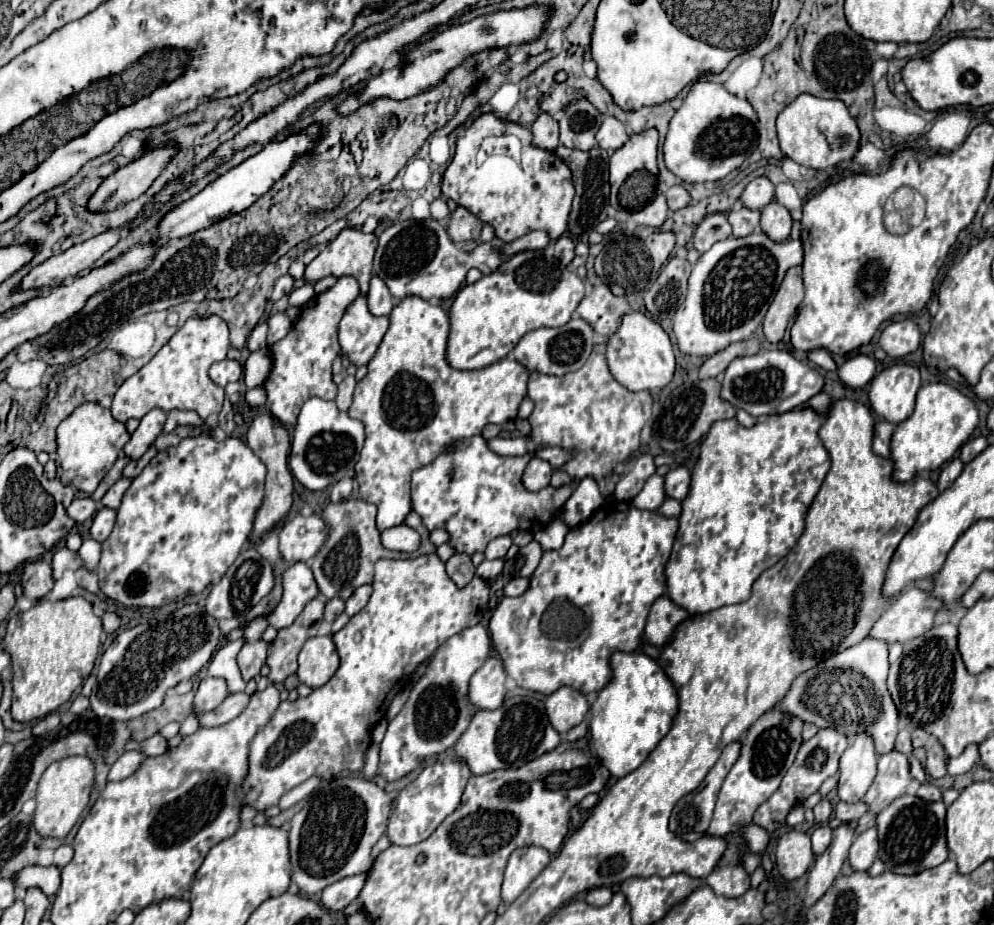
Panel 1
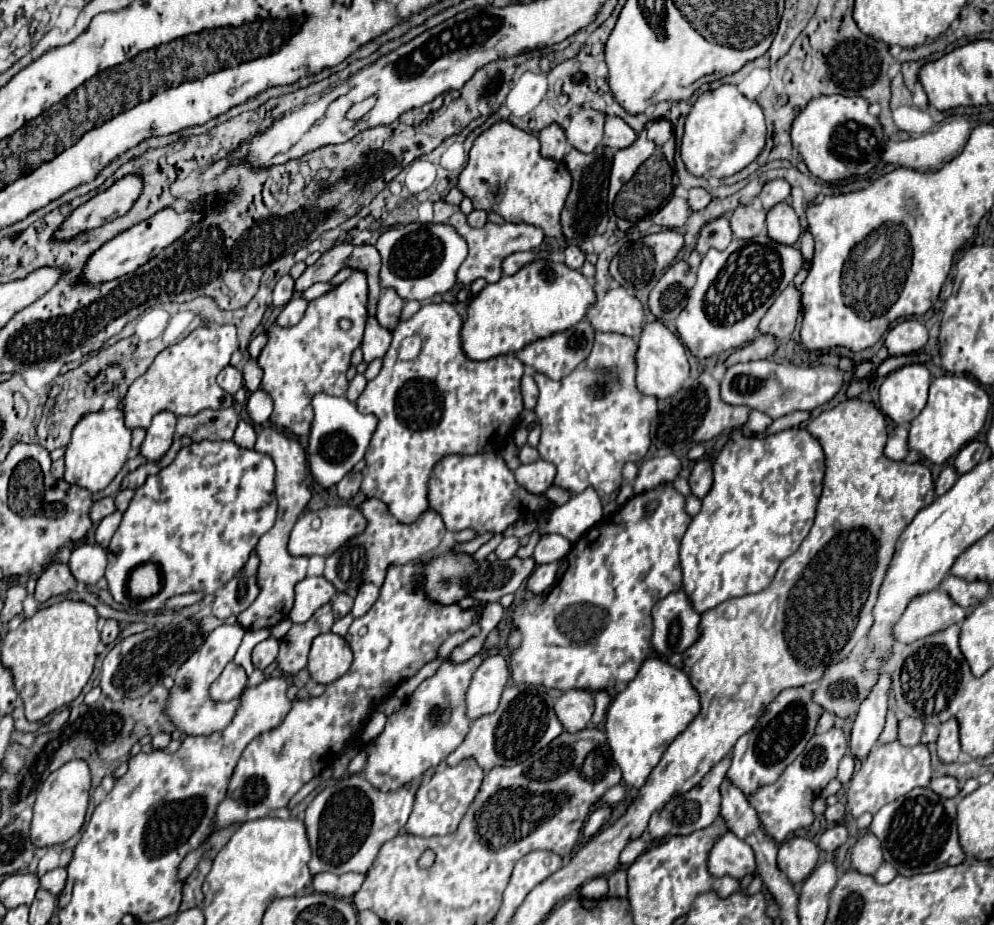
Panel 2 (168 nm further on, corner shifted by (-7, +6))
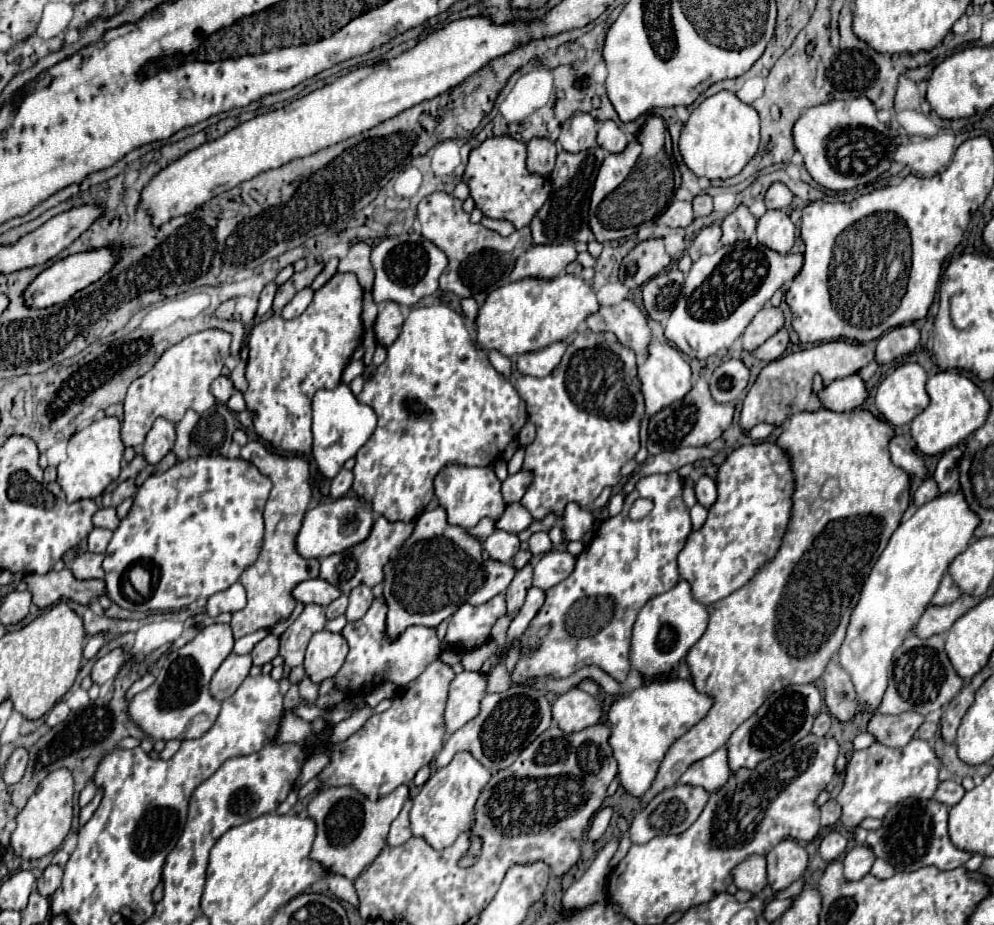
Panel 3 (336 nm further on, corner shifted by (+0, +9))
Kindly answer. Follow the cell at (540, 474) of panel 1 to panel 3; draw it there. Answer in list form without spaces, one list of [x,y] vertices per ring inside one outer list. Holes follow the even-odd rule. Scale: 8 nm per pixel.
[[[517,472],[513,476],[509,476],[503,486],[501,486],[501,494],[503,494],[503,500],[509,504],[513,502],[519,502],[527,490],[527,486],[531,484],[531,472]]]

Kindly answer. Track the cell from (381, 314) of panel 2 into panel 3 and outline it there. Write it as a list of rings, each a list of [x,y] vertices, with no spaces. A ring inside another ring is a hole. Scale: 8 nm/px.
[[[387,302],[381,306],[377,322],[375,322],[375,338],[383,346],[391,346],[395,338],[399,338],[399,330],[403,326],[403,312],[399,304]]]

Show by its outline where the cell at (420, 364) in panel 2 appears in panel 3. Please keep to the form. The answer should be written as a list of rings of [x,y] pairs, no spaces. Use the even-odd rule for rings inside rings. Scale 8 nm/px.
[[[433,304],[433,306],[427,306],[427,308],[413,308],[411,314],[407,316],[405,324],[403,324],[403,330],[399,334],[399,338],[387,348],[387,360],[377,366],[375,374],[365,382],[363,386],[363,392],[357,396],[359,402],[371,406],[377,414],[377,428],[373,432],[373,436],[369,438],[367,444],[361,446],[361,450],[357,452],[355,456],[355,468],[353,468],[353,476],[355,476],[355,482],[353,482],[353,490],[369,500],[373,504],[373,510],[379,514],[379,516],[385,516],[389,522],[411,522],[415,520],[415,516],[419,516],[429,502],[433,502],[435,498],[435,488],[433,488],[433,480],[435,476],[439,474],[439,470],[443,470],[445,466],[449,464],[461,464],[461,466],[493,466],[495,460],[503,454],[503,450],[507,448],[507,444],[511,440],[517,438],[519,430],[525,426],[525,422],[529,420],[529,414],[525,410],[525,402],[519,398],[517,390],[513,388],[513,384],[503,376],[499,374],[491,364],[489,364],[489,358],[487,358],[487,352],[481,350],[469,336],[467,328],[465,328],[465,322],[463,322],[463,316],[457,314],[455,310],[451,310],[449,306],[445,304]]]

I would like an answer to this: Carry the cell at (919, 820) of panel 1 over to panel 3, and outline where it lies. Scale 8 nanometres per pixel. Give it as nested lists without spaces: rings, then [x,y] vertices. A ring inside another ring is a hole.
[[[907,798],[899,802],[883,820],[883,828],[871,830],[867,836],[867,844],[875,852],[877,858],[887,860],[895,866],[897,872],[913,872],[925,866],[937,866],[939,870],[955,870],[963,866],[973,854],[959,850],[951,844],[947,834],[947,806],[937,800],[915,800]],[[931,828],[931,838],[929,838]]]

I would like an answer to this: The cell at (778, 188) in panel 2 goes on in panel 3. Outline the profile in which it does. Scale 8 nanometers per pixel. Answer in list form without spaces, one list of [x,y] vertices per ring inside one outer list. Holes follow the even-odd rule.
[[[781,182],[771,184],[771,188],[765,194],[765,204],[767,208],[773,208],[773,210],[787,210],[791,202],[793,202],[791,190]]]

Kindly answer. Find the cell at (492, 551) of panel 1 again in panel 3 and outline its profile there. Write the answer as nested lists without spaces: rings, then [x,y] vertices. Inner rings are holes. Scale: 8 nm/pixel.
[[[495,530],[483,544],[493,560],[511,562],[511,558],[519,552],[519,538],[515,534],[507,534],[505,530]]]

